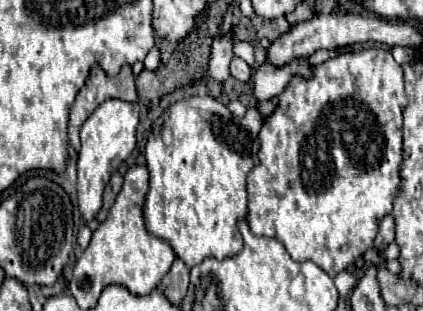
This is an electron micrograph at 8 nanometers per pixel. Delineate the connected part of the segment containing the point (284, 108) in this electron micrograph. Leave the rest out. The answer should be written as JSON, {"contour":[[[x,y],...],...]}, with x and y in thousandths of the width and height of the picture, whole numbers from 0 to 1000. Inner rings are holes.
{"contour":[[[853,161],[835,174],[806,174],[792,186],[768,193],[764,206],[740,212],[735,251],[693,251],[683,277],[660,302],[660,334],[645,354],[641,373],[626,379],[617,418],[612,418],[612,534],[603,534],[584,566],[584,611],[589,611],[589,662],[584,662],[584,714],[598,752],[631,759],[660,772],[683,823],[702,842],[735,836],[749,855],[759,855],[778,887],[797,887],[811,875],[825,849],[835,849],[849,823],[858,823],[868,804],[882,797],[882,765],[896,740],[896,714],[905,695],[915,695],[929,669],[929,637],[939,630],[939,611],[948,605],[948,559],[943,534],[953,521],[953,347],[962,341],[962,302],[953,283],[953,225],[929,193],[920,161]]]}

